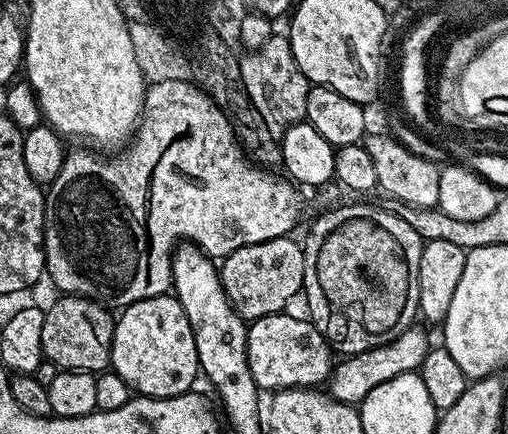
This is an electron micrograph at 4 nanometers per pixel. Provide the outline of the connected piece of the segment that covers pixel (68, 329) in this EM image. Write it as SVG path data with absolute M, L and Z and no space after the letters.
M62 294L45 311L43 353L62 371L100 373L110 366L114 316L110 308L78 295Z

